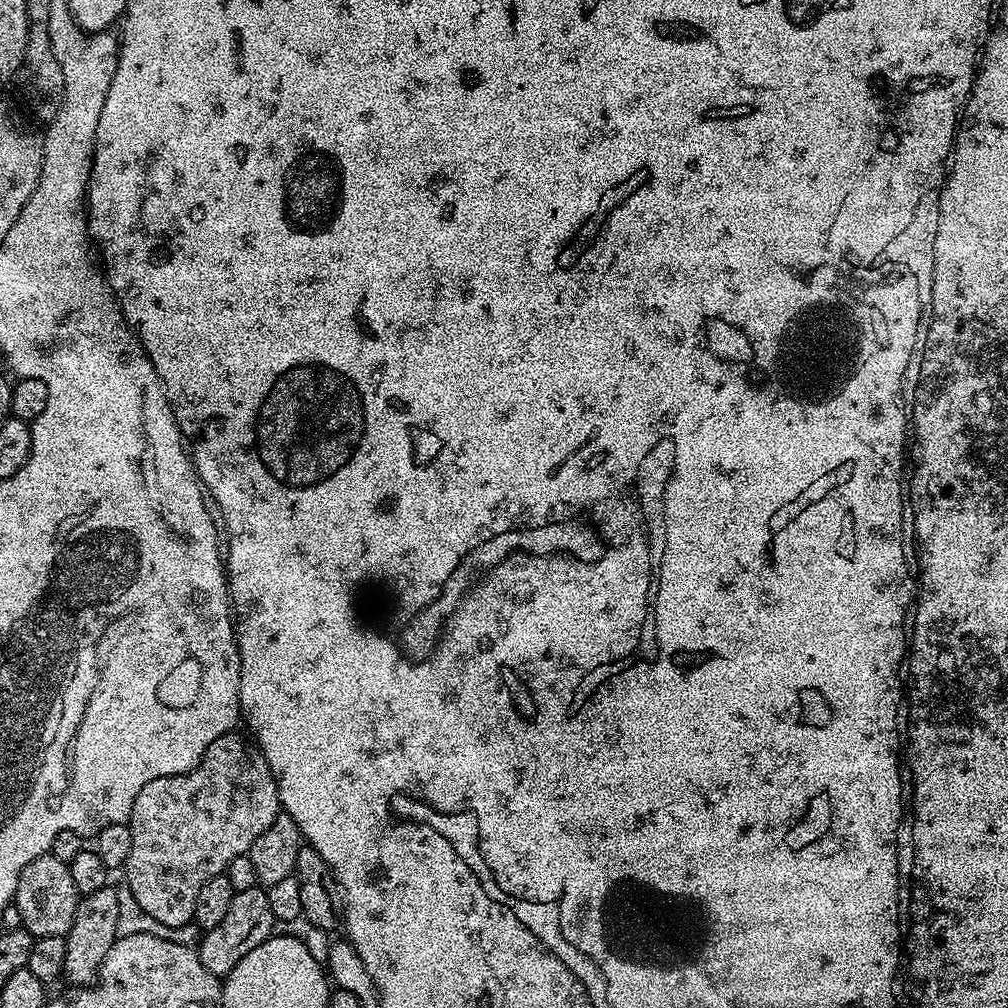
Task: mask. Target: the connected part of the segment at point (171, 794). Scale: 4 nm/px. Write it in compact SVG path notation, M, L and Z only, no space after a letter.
M231 731L218 738L218 742L210 742L210 750L206 750L200 765L186 774L146 782L132 803L132 815L126 820L132 829L130 858L122 872L128 875L126 886L133 892L138 906L166 927L193 923L194 902L198 902L202 886L210 878L225 875L228 864L238 855L249 855L255 839L269 830L282 813L276 779L266 758L251 739L243 740L236 735Z

